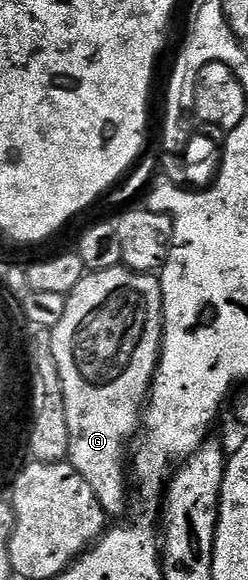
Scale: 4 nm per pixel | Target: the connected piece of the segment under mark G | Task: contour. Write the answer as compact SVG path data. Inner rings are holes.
M122 264L86 273L85 278L75 284L65 303L67 309L63 311L63 320L59 320L59 324L55 324L49 334L49 347L55 368L59 368L63 404L67 408L67 461L73 465L75 472L79 472L79 476L83 476L83 480L87 480L87 484L91 484L91 492L95 492L106 515L113 516L125 510L127 443L136 439L142 429L149 387L153 384L157 361L161 358L161 283L154 275L128 270Z

